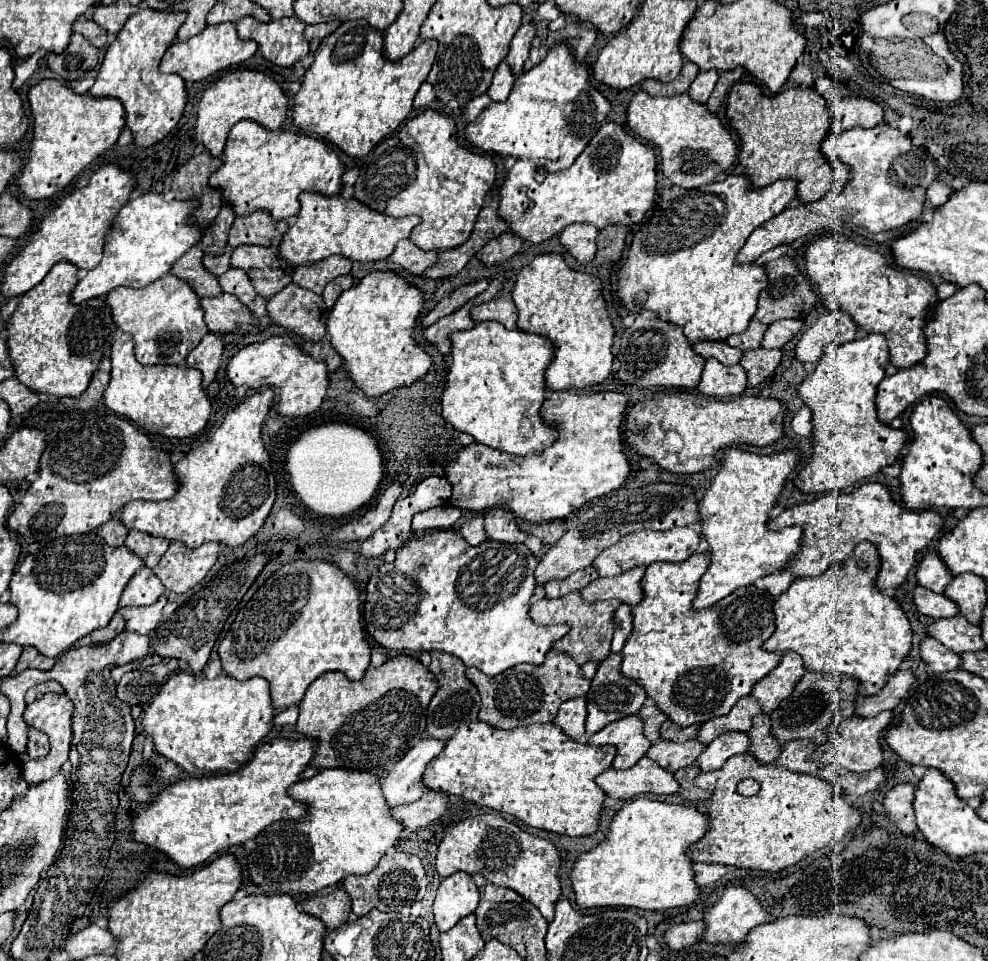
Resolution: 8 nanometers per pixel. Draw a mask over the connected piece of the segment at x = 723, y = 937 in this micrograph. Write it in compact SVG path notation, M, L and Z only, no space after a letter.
M728 886L722 896L714 902L714 906L710 906L710 910L704 914L704 934L700 934L702 942L710 942L710 944L738 944L746 938L746 934L756 928L758 924L764 924L768 918L766 910L762 908L762 904L754 898L754 894L746 888L740 886Z

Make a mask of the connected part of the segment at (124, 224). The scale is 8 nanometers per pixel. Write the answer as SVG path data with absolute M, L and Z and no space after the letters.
M144 194L132 198L122 210L112 226L110 236L106 236L104 256L96 268L88 270L84 278L72 290L72 302L80 304L90 298L104 296L118 286L144 288L150 282L170 272L170 266L194 244L200 242L202 232L190 224L190 214L196 210L194 200L172 200L166 202L158 194Z

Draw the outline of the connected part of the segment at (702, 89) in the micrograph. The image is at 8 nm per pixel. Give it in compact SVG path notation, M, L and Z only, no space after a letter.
M710 70L710 72L700 72L698 78L692 82L688 94L694 102L698 104L706 104L706 100L710 98L714 86L716 86L716 80L718 80L718 72L716 70Z

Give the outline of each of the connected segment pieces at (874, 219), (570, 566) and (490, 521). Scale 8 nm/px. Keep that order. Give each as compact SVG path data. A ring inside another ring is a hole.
M878 124L868 130L854 128L842 134L828 134L822 142L822 154L838 154L840 162L850 166L852 176L846 188L840 192L828 192L816 202L786 208L778 216L758 226L736 254L736 264L750 264L760 254L776 246L790 244L820 228L832 228L836 222L850 222L872 234L900 228L922 214L924 192L936 178L938 170L936 162L926 160L926 150L914 146L908 136L886 124Z
M648 484L644 488L636 490L616 490L598 502L594 502L592 508L588 508L584 514L570 520L566 534L544 554L544 558L538 562L534 570L536 584L546 584L550 580L562 580L568 578L574 570L582 570L590 566L590 562L602 552L604 548L618 542L622 536L636 532L636 530L670 530L674 526L688 526L696 524L698 514L698 498L700 492L690 486L678 486L678 484Z
M504 506L490 508L484 518L486 518L486 522L484 522L486 536L490 540L506 542L506 544L518 544L518 542L524 542L528 538L528 534L524 534L518 528L514 514L510 510L506 510Z

